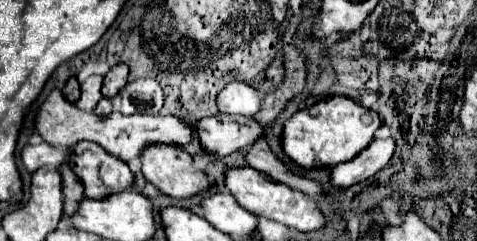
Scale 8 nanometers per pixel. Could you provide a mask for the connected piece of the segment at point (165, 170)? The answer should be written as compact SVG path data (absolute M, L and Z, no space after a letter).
M150 145L144 149L140 161L146 181L170 197L186 199L210 187L208 175L196 169L194 159L178 147Z

